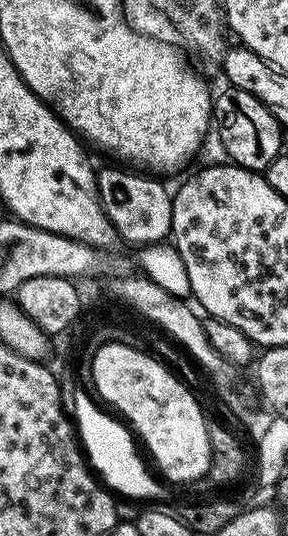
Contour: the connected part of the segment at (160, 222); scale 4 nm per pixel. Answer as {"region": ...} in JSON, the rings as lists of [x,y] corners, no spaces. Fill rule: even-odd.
{"region":[[[105,167],[97,171],[97,192],[105,216],[117,231],[118,240],[125,242],[126,239],[129,243],[137,243],[136,245],[157,245],[168,240],[173,208],[170,188],[165,188],[160,178],[117,167]]]}

